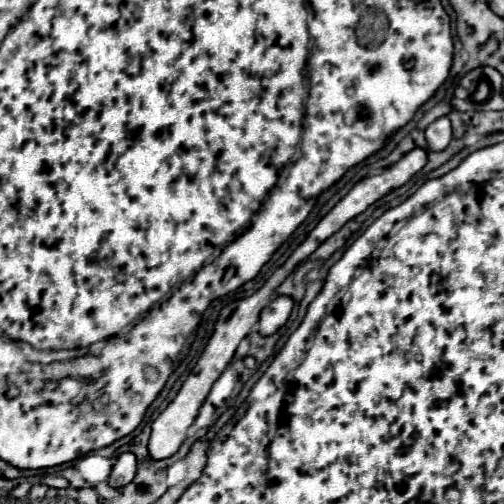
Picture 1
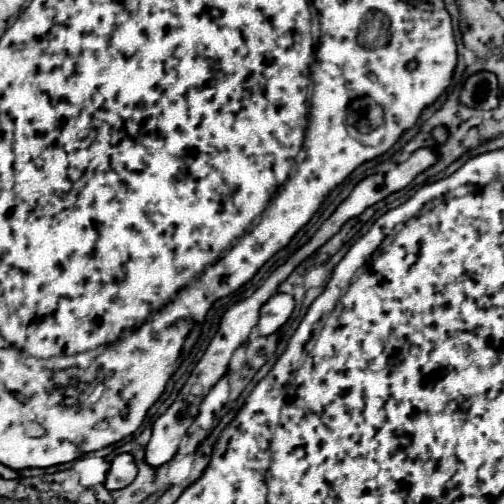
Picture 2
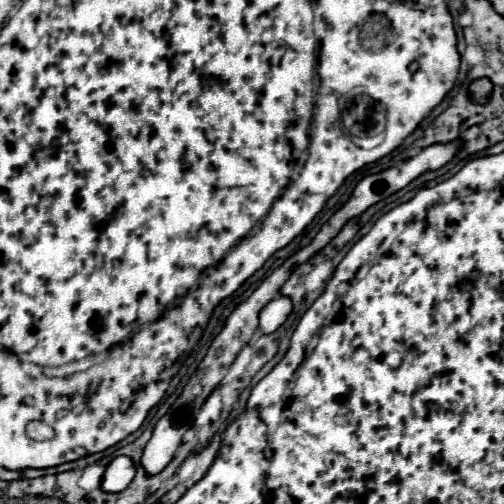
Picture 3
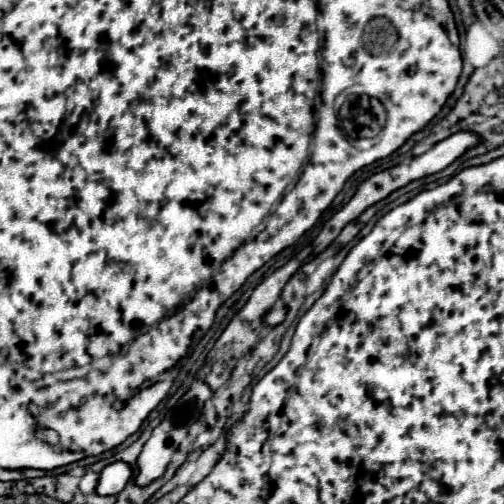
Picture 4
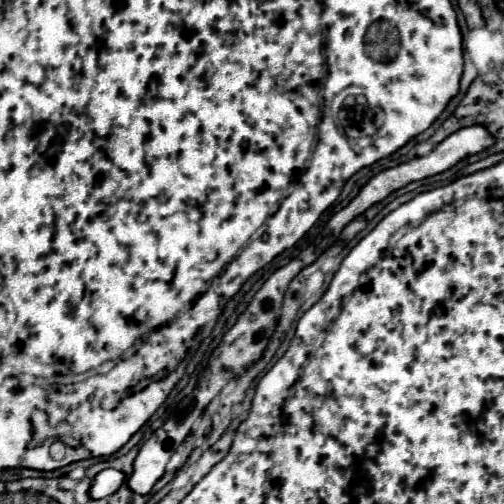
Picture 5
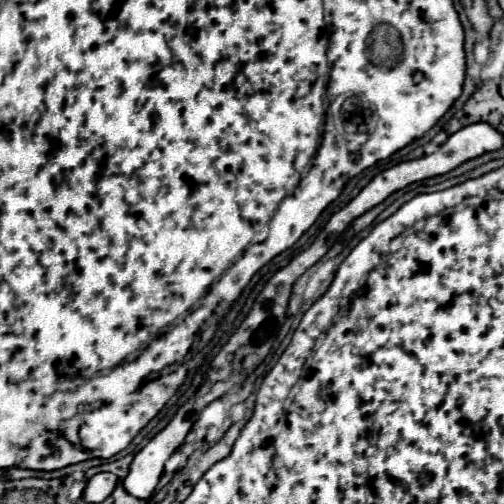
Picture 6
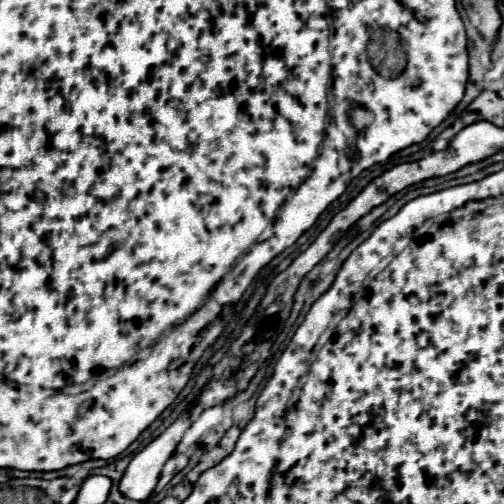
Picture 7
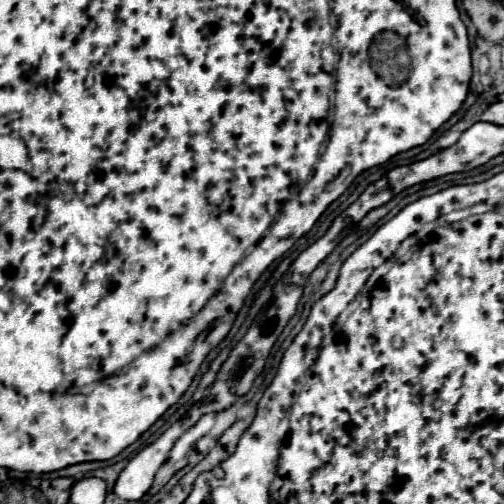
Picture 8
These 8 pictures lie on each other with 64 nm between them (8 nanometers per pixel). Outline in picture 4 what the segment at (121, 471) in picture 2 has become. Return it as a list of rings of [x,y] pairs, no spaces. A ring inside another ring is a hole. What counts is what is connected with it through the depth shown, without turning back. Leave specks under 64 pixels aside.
[[[116,462],[116,464],[110,464],[106,466],[102,472],[100,472],[100,478],[98,478],[98,486],[96,486],[96,494],[100,496],[108,496],[108,494],[118,494],[126,482],[132,478],[132,470],[128,464],[124,462]]]

